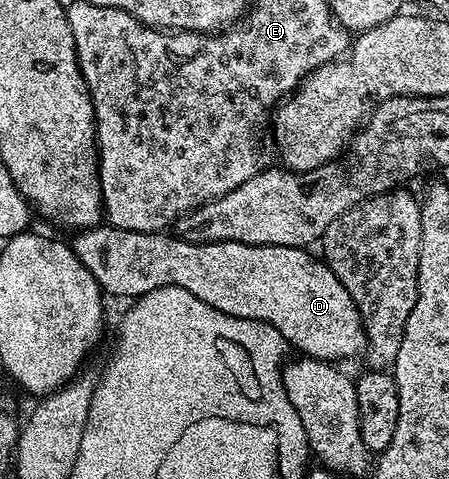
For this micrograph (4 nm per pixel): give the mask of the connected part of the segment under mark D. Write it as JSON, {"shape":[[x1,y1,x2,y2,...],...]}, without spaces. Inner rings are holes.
{"shape":[[110,225,88,227,74,236,73,250,81,265,93,273,100,291,108,296,116,295,119,299,134,301,139,296,153,289,162,287,180,287,193,297,205,301,205,305,213,305,213,309,221,309,221,313,229,313,229,317,256,319,262,323,273,325,277,333,296,352,309,359,324,361,343,361,354,355,362,356,367,346,367,338,363,332,363,318,353,305,353,299,337,281,337,277,327,268,322,258,315,259,310,250,301,247,282,247,281,245,257,245,256,243,208,243,192,241,178,234,162,231,130,231]]}

